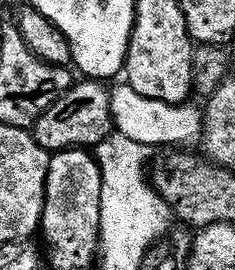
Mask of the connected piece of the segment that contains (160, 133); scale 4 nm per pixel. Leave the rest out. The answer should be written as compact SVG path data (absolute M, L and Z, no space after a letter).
M126 82L110 92L110 110L115 131L126 138L134 138L134 142L142 142L149 146L168 144L164 146L188 146L197 139L202 131L202 112L195 108L192 102L171 104L158 102L154 98L142 98L138 90L134 90Z

